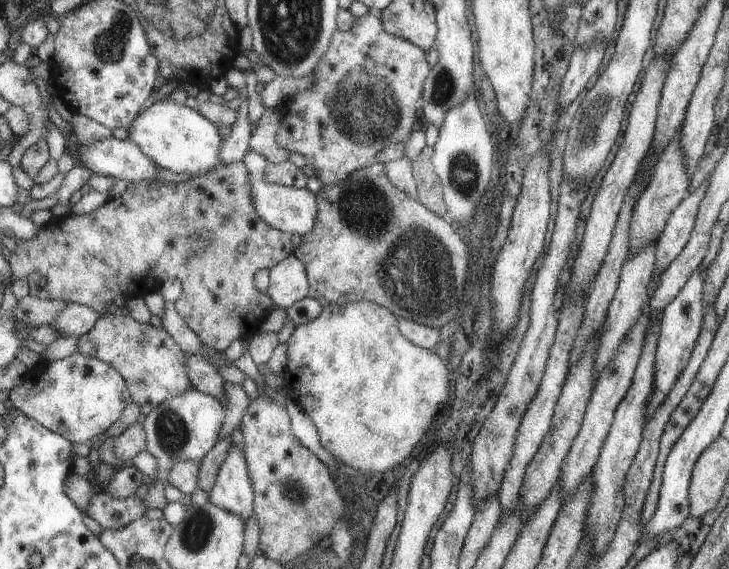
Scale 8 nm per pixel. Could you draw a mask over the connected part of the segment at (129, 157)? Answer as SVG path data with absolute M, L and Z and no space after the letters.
M114 137L87 146L80 146L80 159L84 166L89 167L94 173L125 179L129 183L133 181L158 181L161 169L148 156L145 156L135 143Z

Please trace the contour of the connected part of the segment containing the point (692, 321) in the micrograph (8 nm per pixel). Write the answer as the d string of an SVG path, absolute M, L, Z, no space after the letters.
M698 266L676 297L666 306L661 317L661 334L659 335L656 362L656 390L649 401L647 420L653 417L661 403L667 398L668 392L671 392L672 386L676 383L676 378L679 378L686 369L691 355L695 351L696 342L702 333L703 317L706 313L703 304L705 274L706 272Z

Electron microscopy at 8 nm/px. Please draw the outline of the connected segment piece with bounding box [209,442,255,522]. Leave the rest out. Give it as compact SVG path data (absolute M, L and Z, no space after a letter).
M233 442L209 493L213 506L241 517L244 522L253 516L252 500L255 500L248 474L246 456Z

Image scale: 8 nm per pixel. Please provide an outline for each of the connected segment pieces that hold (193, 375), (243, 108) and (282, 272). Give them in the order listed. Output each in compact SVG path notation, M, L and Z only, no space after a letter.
M186 354L185 366L188 379L194 389L211 395L213 398L218 398L219 402L224 404L227 400L224 389L226 380L220 375L218 369L200 356Z
M247 100L240 106L239 118L232 127L230 138L223 142L223 148L219 151L220 165L228 167L236 162L243 162L245 155L248 152L248 146L251 140L253 131L251 130L252 124L247 120L246 113L249 105Z
M289 255L270 269L270 287L267 294L282 309L288 309L295 302L308 297L310 290L311 284L305 265L294 255Z

